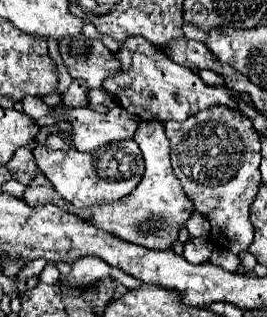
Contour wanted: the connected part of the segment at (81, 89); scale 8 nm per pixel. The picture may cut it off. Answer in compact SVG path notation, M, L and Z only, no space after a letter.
M75 79L61 97L63 97L63 105L67 105L67 107L87 107L87 85L85 85L85 81Z

